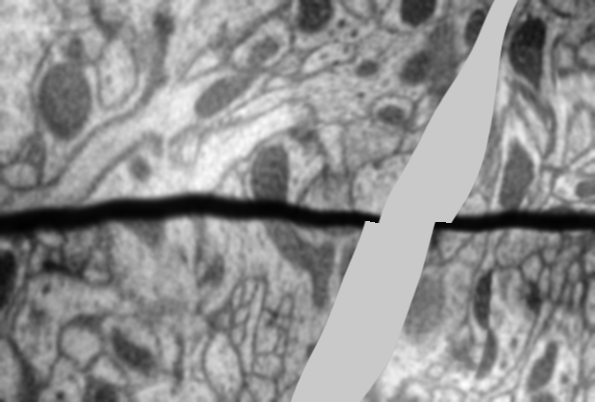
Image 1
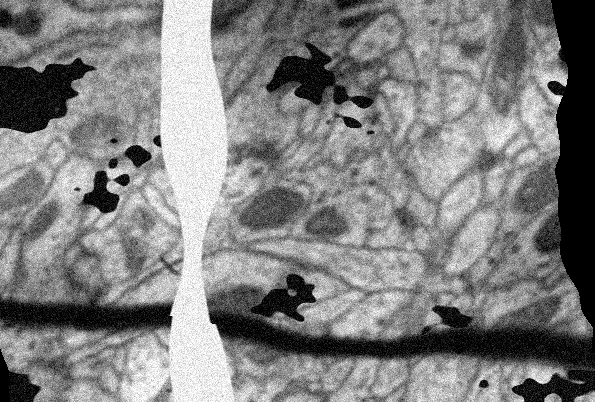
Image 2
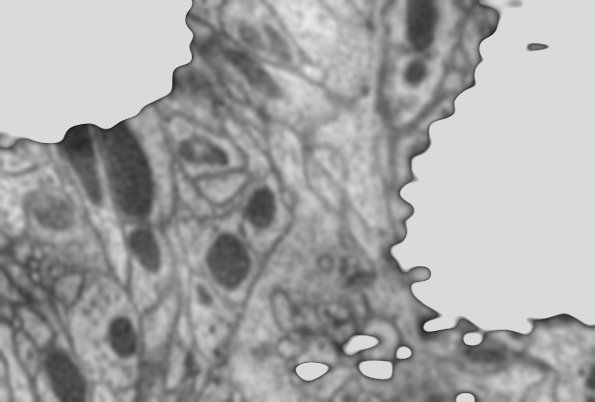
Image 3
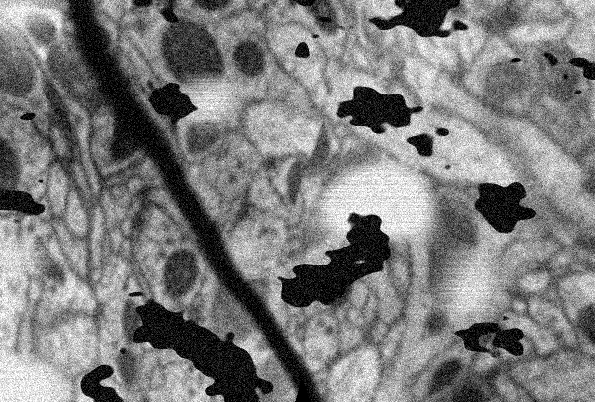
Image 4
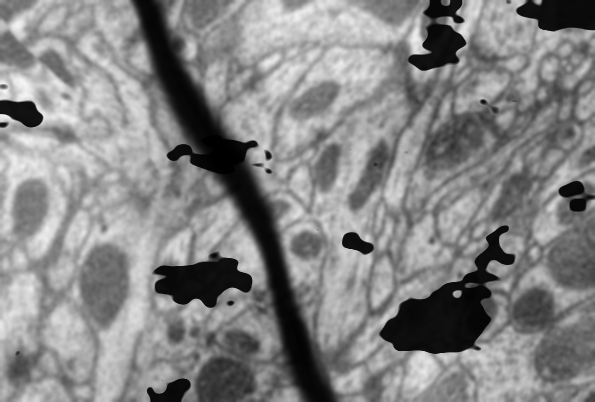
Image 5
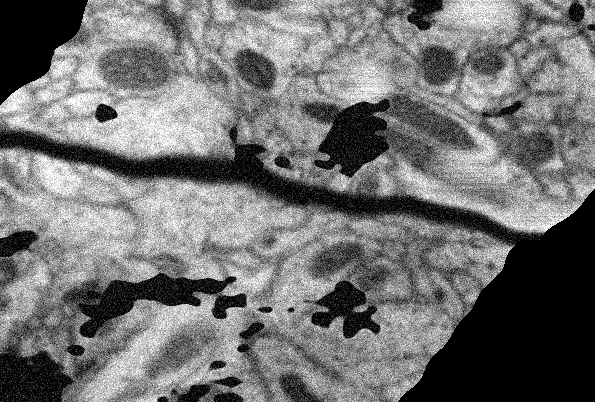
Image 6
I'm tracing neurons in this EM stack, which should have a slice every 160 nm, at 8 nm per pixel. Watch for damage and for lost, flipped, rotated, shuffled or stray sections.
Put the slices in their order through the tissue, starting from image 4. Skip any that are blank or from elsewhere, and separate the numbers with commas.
4, 1, 6, 3, 2, 5

